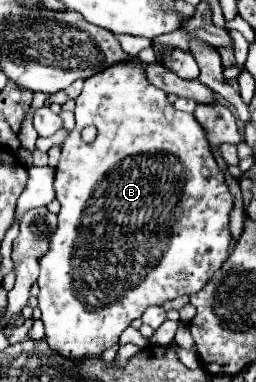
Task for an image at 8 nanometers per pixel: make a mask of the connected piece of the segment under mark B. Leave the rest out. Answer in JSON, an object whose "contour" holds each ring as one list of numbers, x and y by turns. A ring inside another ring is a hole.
{"contour":[[130,57,128,61,120,61,110,65,108,69,88,77,84,81,84,89,76,99,76,127,70,131,66,143,62,145,62,157,56,167,56,199,60,201,62,209,58,213,58,227,50,241,50,251,40,261,40,293,38,293,38,307,42,311,42,323,46,327,44,341,52,351,56,351,60,357,70,359,74,363,80,363,88,357,98,357,108,347,118,345,120,333,130,325,130,321,138,319,148,305,162,305,166,299,174,299,178,295,190,295,200,291,212,275,226,263,230,257,230,231,228,231,228,213,234,207,234,197,230,195,224,175,218,169,214,155,210,151,210,145,206,141,204,129,198,125,194,115,188,115,184,111,172,109,172,103,168,103,166,93,152,85,146,79,146,71,140,63,140,57],[94,125,98,129,98,135,94,143,84,143,80,137,82,127]]}

